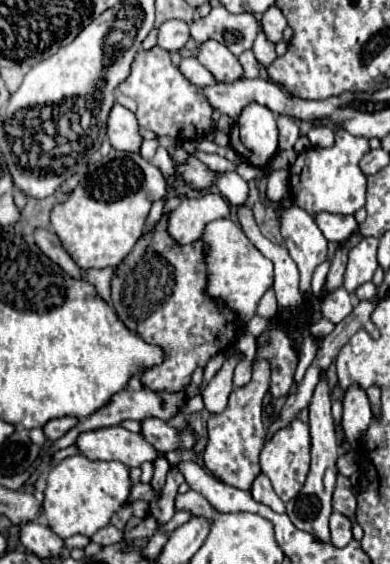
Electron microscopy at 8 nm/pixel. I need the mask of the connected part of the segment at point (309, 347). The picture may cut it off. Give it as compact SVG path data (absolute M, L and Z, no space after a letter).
M310 334L310 336L304 338L304 344L302 344L302 348L300 348L300 362L298 362L298 370L294 373L296 384L302 382L304 372L306 372L306 368L312 364L314 356L316 356L316 338Z

